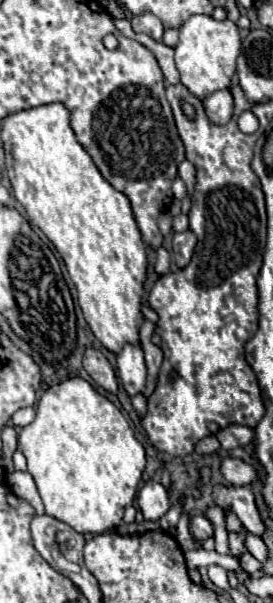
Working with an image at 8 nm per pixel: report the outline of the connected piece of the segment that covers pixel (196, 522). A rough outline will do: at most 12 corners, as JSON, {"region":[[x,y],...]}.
{"region":[[194,515],[190,531],[196,541],[214,537],[212,523]]}

